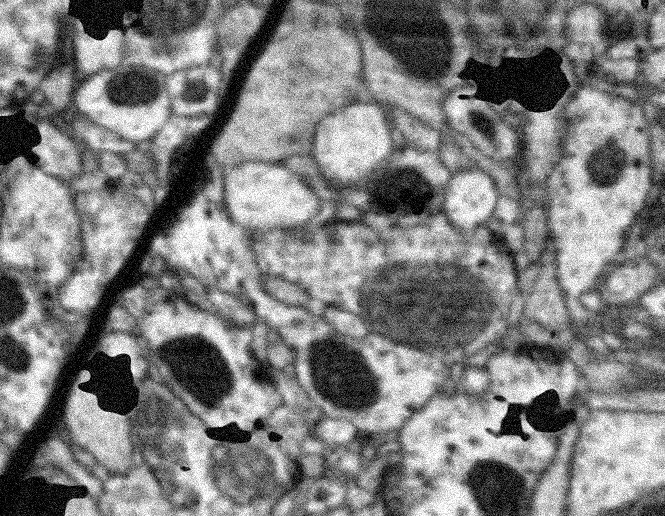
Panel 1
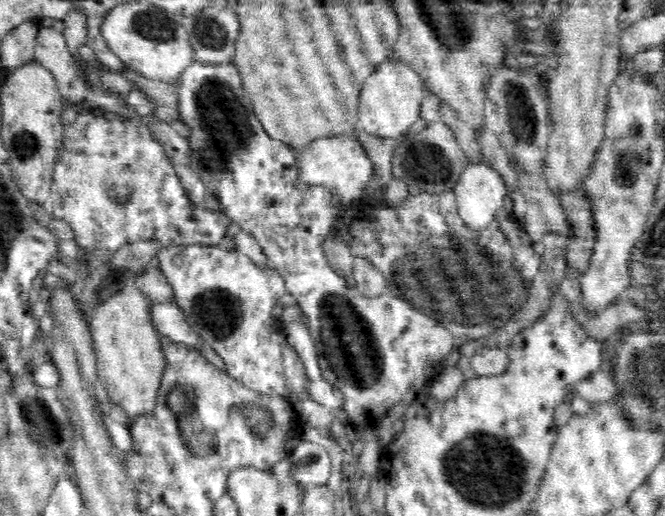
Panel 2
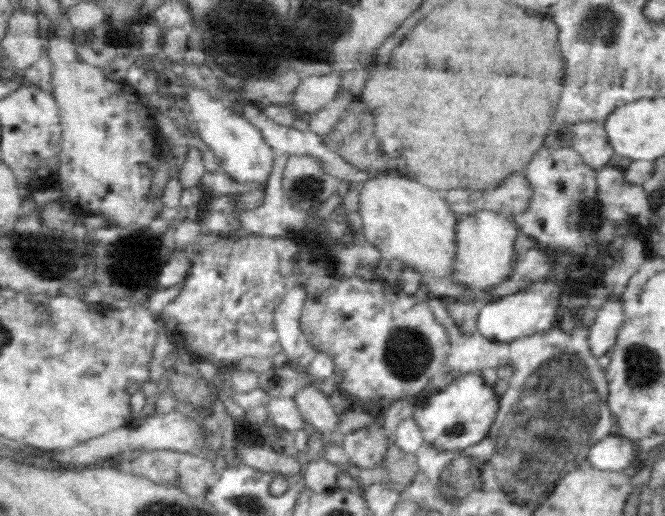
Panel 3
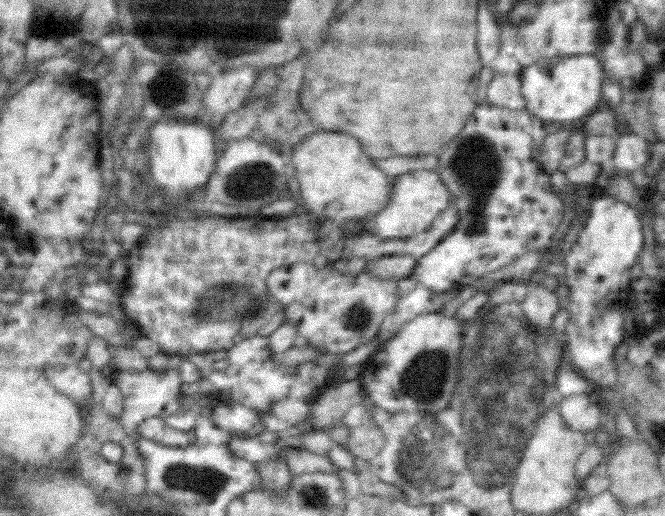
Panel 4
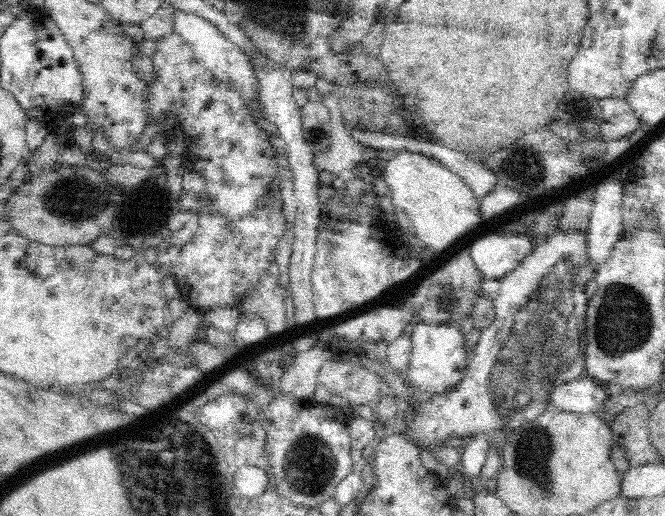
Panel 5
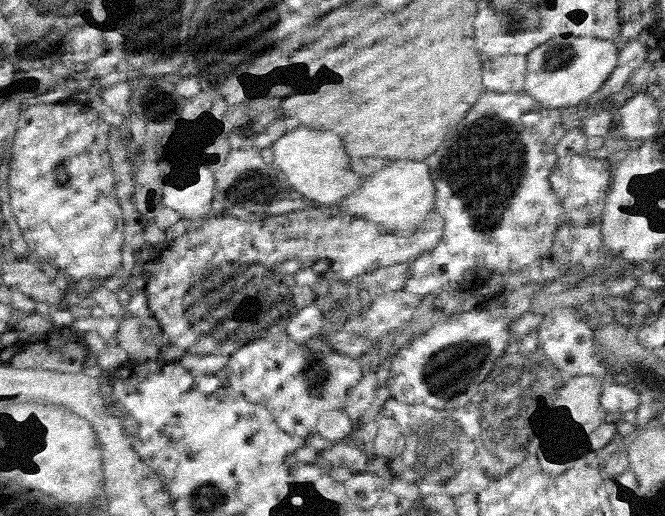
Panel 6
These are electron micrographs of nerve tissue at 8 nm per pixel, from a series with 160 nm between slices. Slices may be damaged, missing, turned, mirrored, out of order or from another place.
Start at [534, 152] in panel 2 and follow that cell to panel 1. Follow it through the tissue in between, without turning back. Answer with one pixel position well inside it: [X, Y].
[466, 110]

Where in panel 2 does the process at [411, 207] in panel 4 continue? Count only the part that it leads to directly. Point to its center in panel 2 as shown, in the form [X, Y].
[338, 164]

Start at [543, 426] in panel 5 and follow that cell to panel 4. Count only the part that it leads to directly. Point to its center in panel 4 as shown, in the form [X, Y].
[545, 481]

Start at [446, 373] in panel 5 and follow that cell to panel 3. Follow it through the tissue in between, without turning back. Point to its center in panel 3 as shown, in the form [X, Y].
[460, 416]

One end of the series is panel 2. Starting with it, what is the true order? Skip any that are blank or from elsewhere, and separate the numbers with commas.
2, 1, 6, 4, 3, 5

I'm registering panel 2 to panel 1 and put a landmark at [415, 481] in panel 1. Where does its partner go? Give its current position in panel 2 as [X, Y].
[402, 455]

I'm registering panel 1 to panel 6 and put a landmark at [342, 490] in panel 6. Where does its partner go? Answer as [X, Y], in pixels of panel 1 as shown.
[350, 481]

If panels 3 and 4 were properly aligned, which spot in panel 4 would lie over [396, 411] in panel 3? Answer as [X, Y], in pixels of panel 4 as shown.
[348, 372]

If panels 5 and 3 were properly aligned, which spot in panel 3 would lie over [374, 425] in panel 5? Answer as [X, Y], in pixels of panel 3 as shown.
[392, 489]

